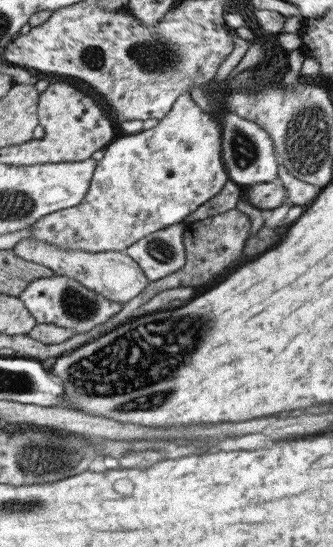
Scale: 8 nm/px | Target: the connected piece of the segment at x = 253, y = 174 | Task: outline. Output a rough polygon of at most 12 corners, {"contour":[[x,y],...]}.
{"contour":[[225,112],[221,159],[242,188],[277,173],[269,134]]}

